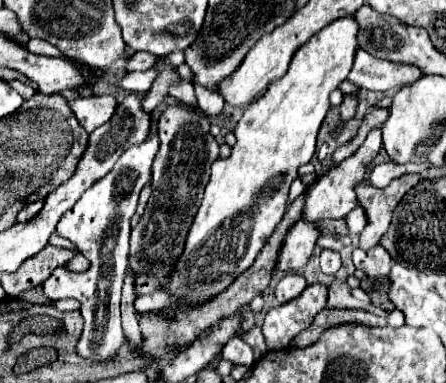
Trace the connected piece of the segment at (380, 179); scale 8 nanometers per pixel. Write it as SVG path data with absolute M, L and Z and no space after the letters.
M386 162L386 164L378 164L374 166L372 174L370 174L370 182L376 188L386 188L394 178L410 174L410 172L422 172L428 170L430 164L394 164L394 162Z

